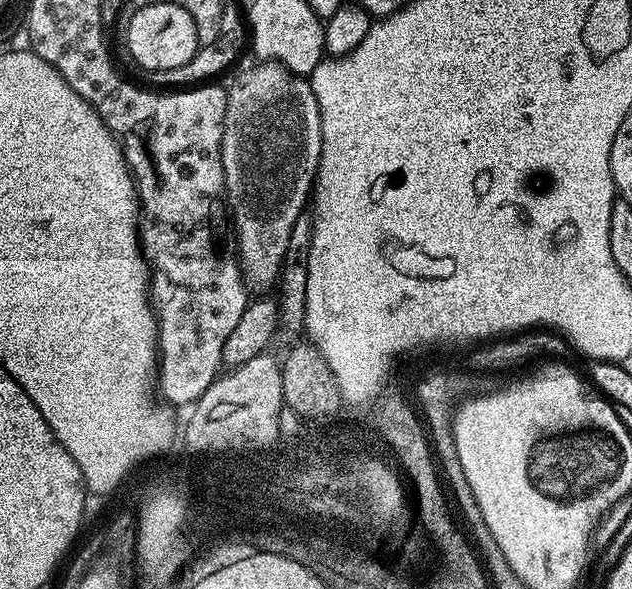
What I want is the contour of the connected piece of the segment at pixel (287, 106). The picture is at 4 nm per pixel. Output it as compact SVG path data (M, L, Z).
M262 61L261 66L253 66L241 79L237 82L234 90L228 91L229 99L227 100L227 116L225 117L225 131L223 132L223 144L221 150L225 154L226 174L229 175L229 191L225 193L227 203L232 208L237 207L237 219L240 223L241 236L238 240L244 246L245 270L248 270L250 278L257 279L259 283L265 281L266 278L272 278L278 281L281 265L285 263L285 253L291 244L291 232L295 228L295 224L299 220L299 216L306 213L307 203L310 201L313 193L313 187L317 181L317 169L319 168L319 160L321 159L321 109L315 100L315 92L313 91L313 83L308 77L300 74L293 74L285 66L281 66L278 62Z

